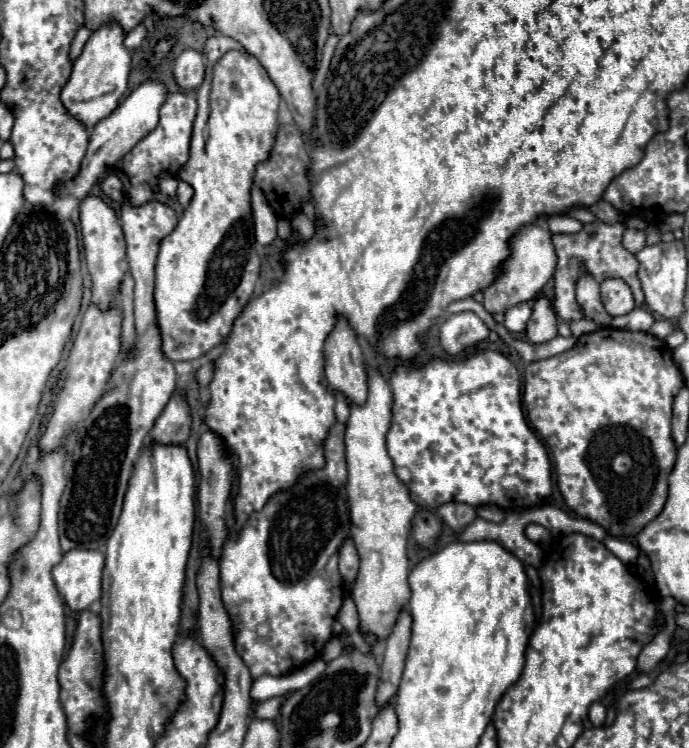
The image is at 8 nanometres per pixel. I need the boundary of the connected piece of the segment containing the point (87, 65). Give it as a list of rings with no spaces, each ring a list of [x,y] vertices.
[[[104,24],[102,28],[98,28],[88,38],[82,54],[74,62],[68,82],[62,88],[60,98],[66,112],[84,128],[94,128],[100,120],[108,118],[126,92],[130,74],[130,52],[122,46],[122,40],[124,32],[118,24]]]

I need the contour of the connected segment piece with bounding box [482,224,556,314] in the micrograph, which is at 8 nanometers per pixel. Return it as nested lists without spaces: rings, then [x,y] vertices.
[[[530,224],[530,226],[524,226],[522,230],[518,230],[516,236],[510,240],[510,248],[512,248],[512,256],[504,264],[502,276],[484,290],[482,304],[490,314],[504,314],[508,308],[512,308],[516,304],[534,302],[542,294],[544,286],[548,284],[548,280],[554,274],[556,252],[550,242],[550,232],[540,228],[538,224]]]

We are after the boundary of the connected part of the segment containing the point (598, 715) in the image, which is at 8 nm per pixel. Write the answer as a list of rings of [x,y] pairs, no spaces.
[[[596,702],[592,704],[590,708],[590,722],[592,724],[604,724],[604,718],[606,718],[606,708],[602,702]]]

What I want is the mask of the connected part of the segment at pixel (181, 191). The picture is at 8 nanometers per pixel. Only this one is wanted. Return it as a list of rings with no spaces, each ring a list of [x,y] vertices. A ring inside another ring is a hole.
[[[178,182],[178,192],[176,192],[176,200],[186,208],[188,204],[190,204],[190,200],[192,200],[192,194],[194,194],[194,190],[192,190],[192,186],[190,184],[186,184],[186,182]]]

